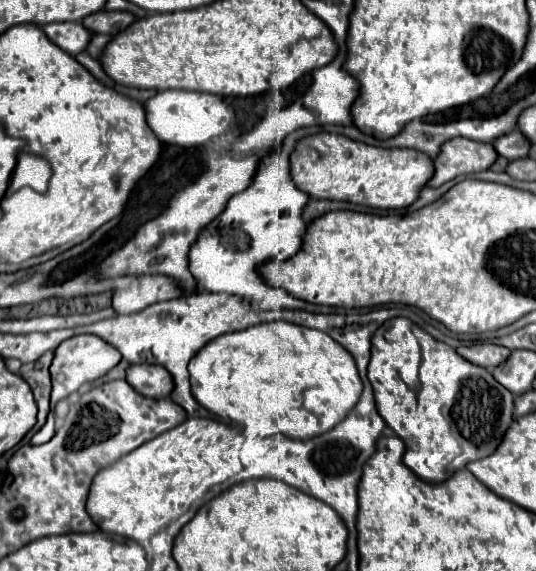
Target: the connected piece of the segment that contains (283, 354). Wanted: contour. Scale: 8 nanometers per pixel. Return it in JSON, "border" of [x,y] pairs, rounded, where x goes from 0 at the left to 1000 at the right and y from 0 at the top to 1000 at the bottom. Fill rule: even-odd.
{"border":[[[515,560],[504,567],[481,567],[451,581],[429,581],[399,599],[388,599],[351,641],[358,694],[373,711],[410,729],[422,739],[455,746],[455,764],[511,764],[530,760],[552,771],[586,767],[623,750],[657,711],[668,704],[675,669],[660,637],[660,627],[627,602],[608,581],[563,574]]]}

